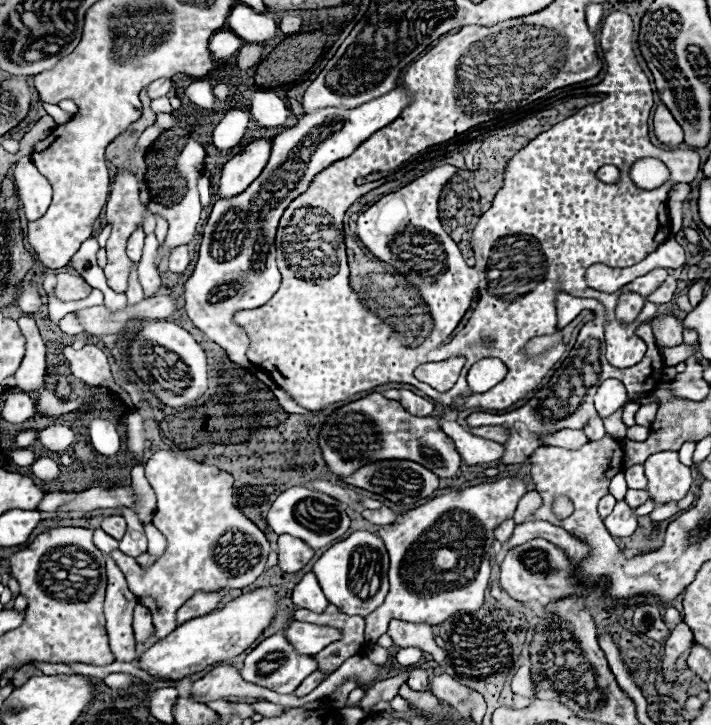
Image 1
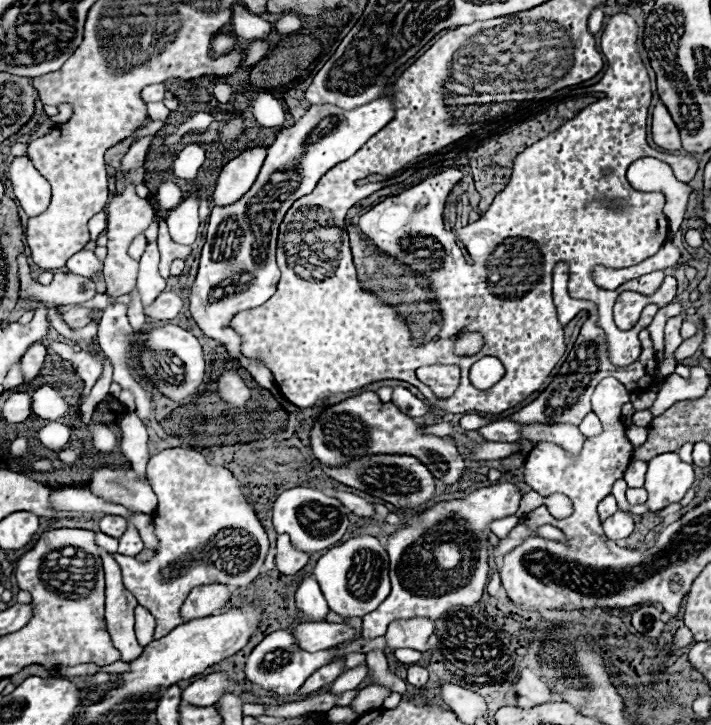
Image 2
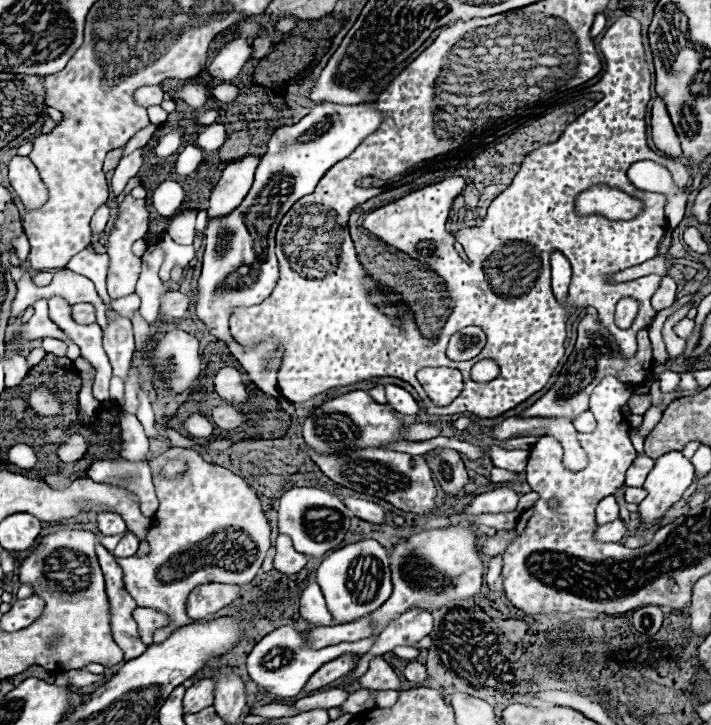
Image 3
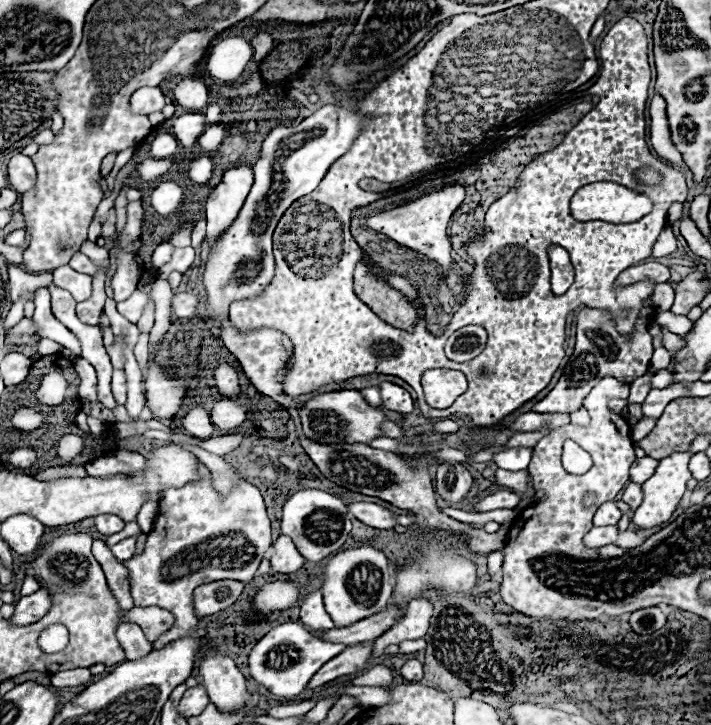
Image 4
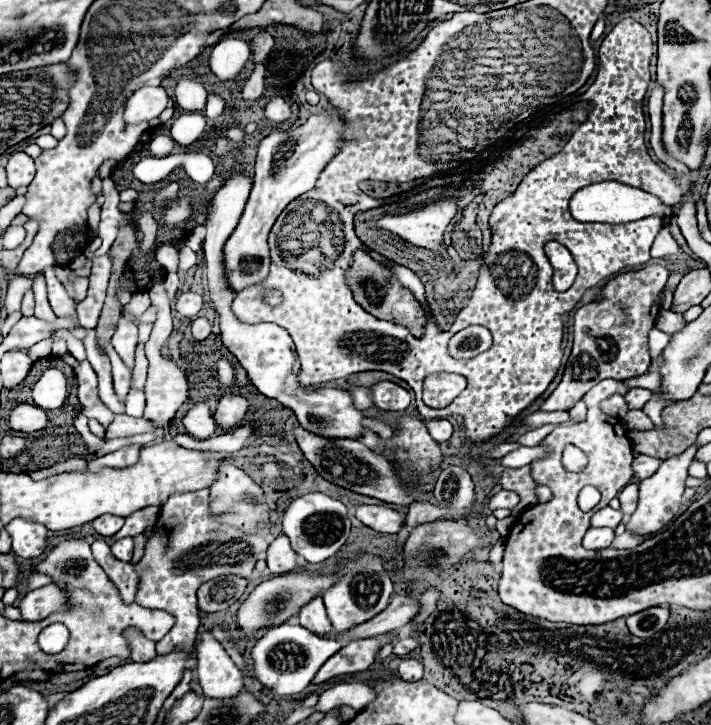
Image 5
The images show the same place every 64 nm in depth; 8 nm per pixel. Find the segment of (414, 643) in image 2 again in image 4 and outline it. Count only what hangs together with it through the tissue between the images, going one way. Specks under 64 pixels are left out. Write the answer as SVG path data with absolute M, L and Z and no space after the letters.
M416 598L408 604L408 614L398 620L388 632L384 632L380 638L374 640L372 660L382 656L382 650L388 644L398 644L406 638L416 638L416 634L422 634L426 630L426 624L432 616L432 600L430 598Z

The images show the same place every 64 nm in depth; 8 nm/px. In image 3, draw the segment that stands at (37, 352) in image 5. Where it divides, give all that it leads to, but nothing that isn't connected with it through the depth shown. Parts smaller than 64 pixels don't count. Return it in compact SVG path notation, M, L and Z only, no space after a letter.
M52 338L42 340L42 350L44 350L46 354L66 356L66 344L64 344L64 342L60 342L60 340L52 340Z

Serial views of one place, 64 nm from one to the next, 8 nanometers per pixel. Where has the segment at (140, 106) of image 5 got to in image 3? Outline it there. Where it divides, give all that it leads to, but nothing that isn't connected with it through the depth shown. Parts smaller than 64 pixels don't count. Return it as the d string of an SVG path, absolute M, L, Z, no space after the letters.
M142 86L134 92L134 100L138 106L142 108L150 108L150 106L160 106L164 100L164 92L160 86Z

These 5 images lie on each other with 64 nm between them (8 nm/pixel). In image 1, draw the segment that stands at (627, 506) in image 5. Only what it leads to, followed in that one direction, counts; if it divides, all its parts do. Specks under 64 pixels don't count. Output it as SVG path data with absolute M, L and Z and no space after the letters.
M628 490L624 500L626 500L626 504L628 504L630 508L638 508L638 506L644 504L648 498L650 498L650 496L648 496L646 490Z

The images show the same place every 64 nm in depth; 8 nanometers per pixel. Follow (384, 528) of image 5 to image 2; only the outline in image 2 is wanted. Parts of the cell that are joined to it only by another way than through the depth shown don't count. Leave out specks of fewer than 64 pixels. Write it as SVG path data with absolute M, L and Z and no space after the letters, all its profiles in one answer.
M336 492L334 496L356 516L364 516L364 518L376 518L378 516L374 506L360 496L354 496L354 494L348 494L348 492Z

